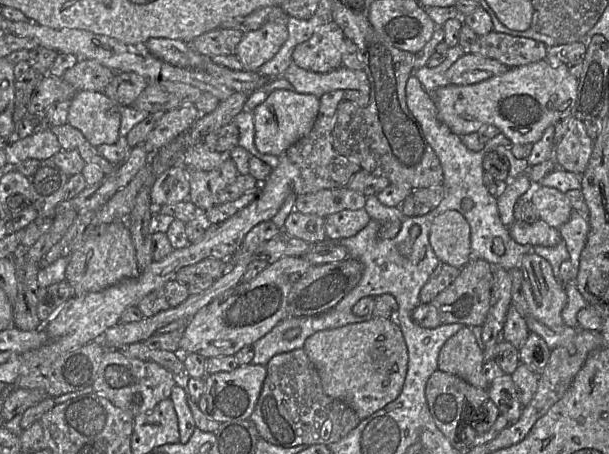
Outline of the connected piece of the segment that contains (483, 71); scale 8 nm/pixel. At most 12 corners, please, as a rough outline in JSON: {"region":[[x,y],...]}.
{"region":[[465,53],[446,72],[449,84],[472,85],[510,68]]}

